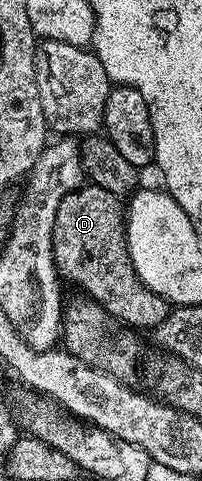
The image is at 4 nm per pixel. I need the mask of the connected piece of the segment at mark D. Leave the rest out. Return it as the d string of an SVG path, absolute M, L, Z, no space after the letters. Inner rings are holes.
M83 185L74 190L64 200L60 200L60 208L56 208L56 224L52 228L52 248L54 249L54 266L59 275L66 278L74 286L79 286L81 293L96 304L103 306L111 319L127 322L127 327L139 326L149 331L166 319L168 304L160 296L148 289L138 279L130 263L130 254L126 251L126 219L124 202L119 195L108 192L99 186Z

